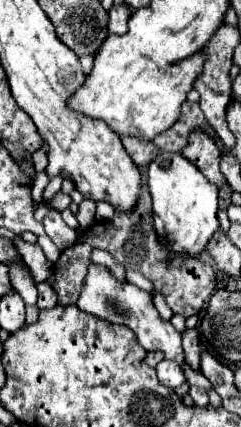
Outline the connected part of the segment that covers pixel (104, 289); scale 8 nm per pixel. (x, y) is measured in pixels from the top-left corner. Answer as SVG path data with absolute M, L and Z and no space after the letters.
M89 264L89 272L85 276L85 284L81 288L81 296L77 300L77 306L87 312L93 314L109 324L121 324L127 326L135 332L139 344L151 352L151 350L161 350L165 352L165 358L175 360L177 364L185 364L183 360L183 348L181 348L181 334L171 326L171 322L161 320L159 312L155 310L153 302L151 302L151 294L137 288L135 284L127 284L127 282L119 282L113 278L113 274L99 264Z

